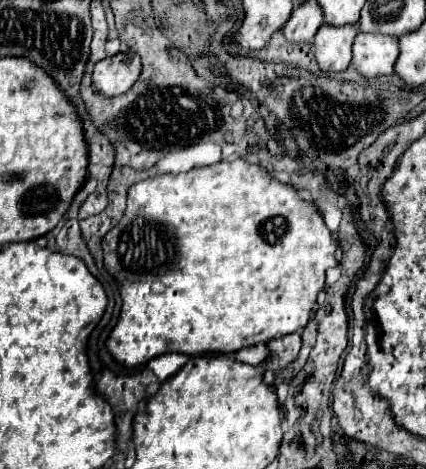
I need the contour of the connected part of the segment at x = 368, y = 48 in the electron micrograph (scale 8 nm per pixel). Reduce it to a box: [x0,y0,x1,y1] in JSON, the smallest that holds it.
[353,33,399,77]

